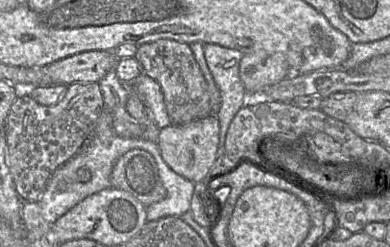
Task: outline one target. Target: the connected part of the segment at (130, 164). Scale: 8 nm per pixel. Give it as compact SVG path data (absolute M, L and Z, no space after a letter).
M131 149L121 155L114 163L110 183L133 195L145 207L166 198L156 162L145 150Z

